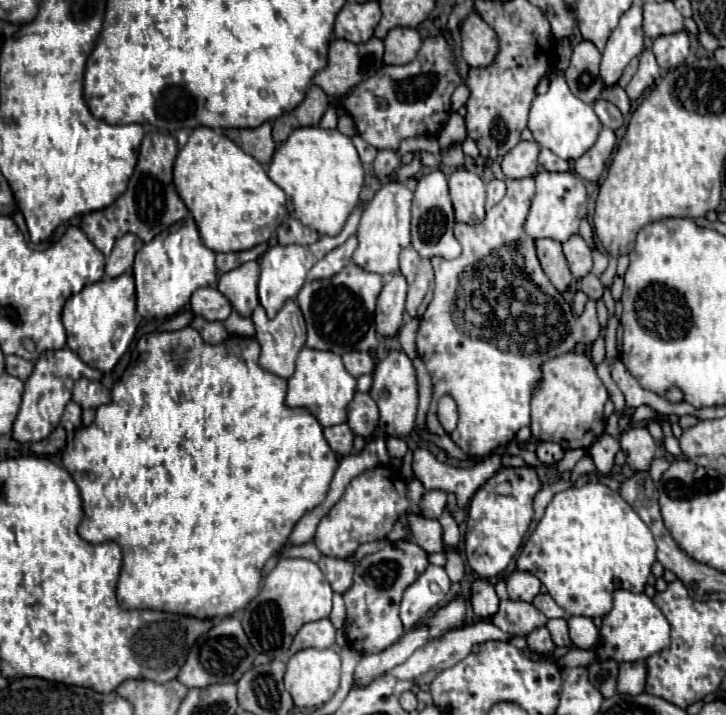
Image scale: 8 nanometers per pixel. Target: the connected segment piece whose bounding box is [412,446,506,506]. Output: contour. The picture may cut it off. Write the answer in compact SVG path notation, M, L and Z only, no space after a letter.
M498 446L490 456L486 456L486 458L480 460L480 462L476 462L474 466L470 466L470 468L460 468L460 466L448 466L448 464L438 462L438 460L432 456L432 452L426 450L426 448L416 448L416 450L414 450L412 470L414 470L414 476L424 484L426 490L452 492L452 494L456 494L456 498L458 498L458 506L466 506L468 500L470 500L470 496L476 492L476 488L500 470L500 460L502 460L504 454L506 454L506 446Z

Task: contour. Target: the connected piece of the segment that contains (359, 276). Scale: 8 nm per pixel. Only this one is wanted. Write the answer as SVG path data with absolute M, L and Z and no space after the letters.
M348 262L348 266L344 266L332 278L306 282L296 298L308 326L306 346L314 350L330 350L340 356L352 350L360 352L374 350L378 346L374 330L374 308L380 290L382 290L382 276L366 272L354 262Z

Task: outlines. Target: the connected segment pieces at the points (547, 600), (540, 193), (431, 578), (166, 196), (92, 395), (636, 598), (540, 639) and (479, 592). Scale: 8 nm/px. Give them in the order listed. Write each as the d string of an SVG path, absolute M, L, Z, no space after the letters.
M538 594L532 604L534 604L546 618L566 618L566 616L568 616L568 614L552 600L550 594Z
M548 170L538 172L534 180L536 180L536 196L532 200L530 214L526 218L526 234L532 236L534 240L552 238L558 242L566 242L572 234L578 234L578 226L586 218L588 204L584 202L588 200L588 192L584 180L570 172L548 172Z
M430 564L428 570L404 590L402 606L400 606L400 620L404 628L412 628L418 624L430 608L440 604L450 590L450 580L444 568Z
M148 132L140 144L138 164L128 182L128 190L112 206L98 212L90 212L82 218L80 222L82 230L88 234L90 242L104 256L108 256L114 242L128 232L136 234L144 242L150 242L154 236L158 236L160 232L164 232L166 228L170 228L172 224L188 216L188 208L180 200L172 182L172 166L174 166L176 154L178 154L178 144L174 136Z
M80 378L74 384L72 400L76 404L80 404L82 408L98 408L98 406L110 402L110 392L100 382L94 382L94 380L88 380L88 378Z
M628 590L614 592L614 608L604 616L600 634L602 634L604 644L598 648L598 652L572 647L556 664L560 668L586 666L596 656L612 658L616 662L640 662L664 648L668 648L668 642L670 642L670 626L668 626L668 620L664 618L664 614L660 612L660 608L646 594L634 594Z
M546 626L536 628L534 632L530 632L526 636L526 642L528 642L528 648L532 652L538 652L538 654L544 654L544 652L552 652L554 650L554 642L552 642Z
M476 580L474 586L472 586L470 604L472 604L474 614L476 614L478 618L490 620L492 614L496 614L500 600L498 600L492 584L488 584L488 582L484 582L484 580Z

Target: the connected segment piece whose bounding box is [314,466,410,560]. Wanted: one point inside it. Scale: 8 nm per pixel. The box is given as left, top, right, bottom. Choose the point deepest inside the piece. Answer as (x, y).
(372, 503)

